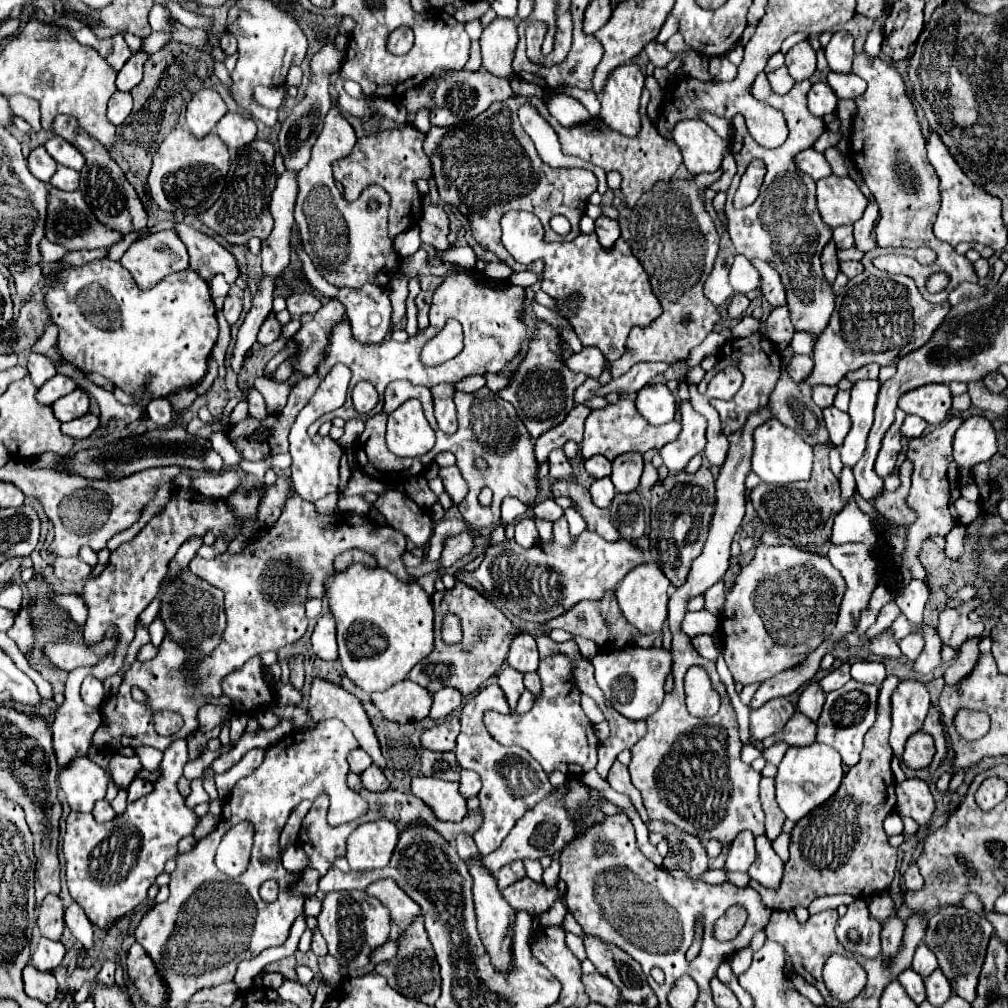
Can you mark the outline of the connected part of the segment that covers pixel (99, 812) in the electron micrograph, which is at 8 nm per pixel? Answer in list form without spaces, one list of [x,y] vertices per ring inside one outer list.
[[[99,800],[93,808],[93,816],[95,816],[97,822],[109,822],[109,820],[115,818],[115,812],[113,812],[113,808],[107,800]]]

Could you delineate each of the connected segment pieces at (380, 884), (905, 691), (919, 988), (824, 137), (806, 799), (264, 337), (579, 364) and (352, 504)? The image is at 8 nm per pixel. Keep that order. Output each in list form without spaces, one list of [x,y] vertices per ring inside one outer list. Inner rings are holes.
[[[383,878],[383,880],[377,880],[375,884],[371,884],[367,888],[367,894],[377,898],[379,902],[383,902],[389,912],[391,912],[391,920],[401,928],[405,930],[419,914],[421,914],[421,908],[417,902],[413,902],[397,884],[395,880],[391,878]]]
[[[901,680],[891,696],[891,736],[889,744],[893,756],[901,758],[903,746],[911,734],[921,730],[923,720],[929,710],[929,692],[919,680]]]
[[[911,968],[903,970],[903,972],[899,974],[899,982],[901,982],[901,986],[905,988],[905,992],[909,994],[909,998],[911,998],[915,1004],[921,1004],[921,1002],[925,1000],[923,978],[921,978],[915,970],[911,970]]]
[[[825,130],[825,132],[817,139],[813,148],[818,152],[824,153],[826,149],[834,146],[841,138],[840,133],[833,133],[832,131]]]
[[[819,742],[811,746],[801,746],[801,748],[791,746],[785,752],[785,758],[781,760],[779,772],[775,778],[779,808],[787,814],[789,820],[797,822],[805,814],[809,814],[813,808],[829,800],[841,786],[841,778],[843,778],[841,760],[839,760],[839,754],[831,746],[823,746]]]
[[[269,314],[269,316],[265,318],[265,322],[261,324],[261,330],[259,330],[259,334],[257,334],[257,342],[259,342],[261,346],[267,346],[267,344],[271,344],[273,340],[277,340],[279,336],[281,336],[281,324],[277,322],[275,314]]]
[[[583,348],[579,354],[573,354],[567,360],[567,366],[573,372],[583,372],[589,378],[599,378],[605,368],[609,368],[609,360],[597,348]]]
[[[340,495],[337,505],[341,512],[355,512],[355,514],[361,514],[361,516],[367,516],[369,510],[373,508],[373,504],[367,502],[363,496],[346,497]]]

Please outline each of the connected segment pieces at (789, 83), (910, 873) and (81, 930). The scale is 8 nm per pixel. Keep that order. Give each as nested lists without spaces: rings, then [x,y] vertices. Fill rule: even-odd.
[[[785,65],[767,74],[772,90],[777,94],[786,94],[795,84]]]
[[[911,864],[911,866],[905,870],[903,880],[905,880],[905,888],[907,888],[907,890],[921,890],[921,888],[923,888],[923,878],[921,878],[921,874],[919,874],[917,864]]]
[[[73,902],[69,908],[65,908],[65,924],[71,930],[71,934],[85,948],[93,948],[93,944],[95,944],[95,940],[93,940],[93,924],[89,922],[87,914],[83,912],[83,908],[79,908],[77,902]]]

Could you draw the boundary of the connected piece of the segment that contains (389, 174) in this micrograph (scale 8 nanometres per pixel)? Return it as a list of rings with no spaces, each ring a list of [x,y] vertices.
[[[405,124],[401,128],[383,130],[371,136],[363,136],[357,140],[353,152],[337,160],[337,182],[345,188],[345,200],[353,202],[367,186],[381,186],[389,198],[389,236],[395,240],[397,234],[409,230],[421,220],[423,214],[423,196],[419,194],[415,180],[431,176],[431,164],[423,152],[425,134],[421,134],[413,124]]]

